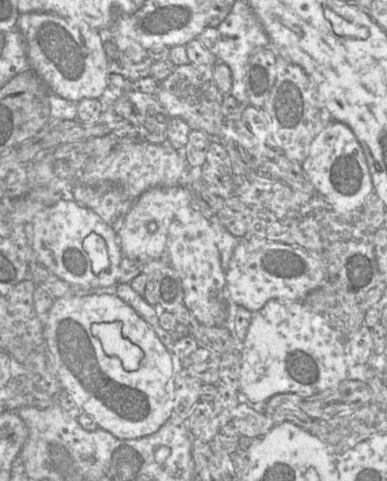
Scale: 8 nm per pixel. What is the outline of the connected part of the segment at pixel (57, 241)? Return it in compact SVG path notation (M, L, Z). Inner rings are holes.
M68 196L37 213L31 223L33 225L31 246L39 261L59 279L81 288L91 289L114 288L118 284L119 264L123 254L118 242L117 232L95 212ZM91 233L95 233L104 239L108 252L109 267L98 274L92 271L88 252L83 248L84 239Z

